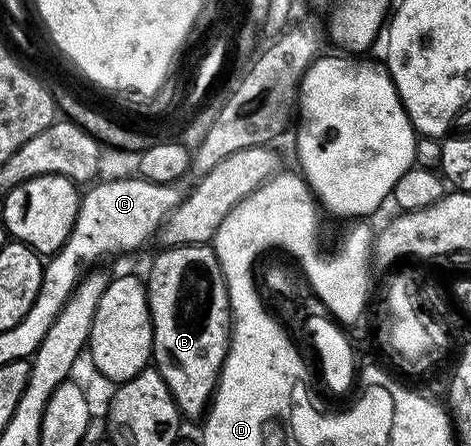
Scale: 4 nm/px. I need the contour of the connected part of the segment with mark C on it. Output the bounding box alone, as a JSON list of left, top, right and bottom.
[36,176,182,328]

